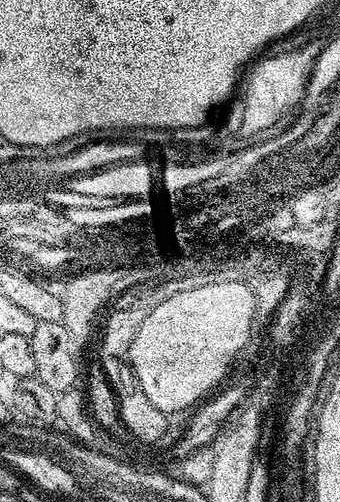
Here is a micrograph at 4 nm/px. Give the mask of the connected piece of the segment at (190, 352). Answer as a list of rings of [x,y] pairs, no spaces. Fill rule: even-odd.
[[[236,283],[209,285],[204,287],[204,291],[186,289],[186,293],[177,295],[176,301],[162,301],[161,307],[154,309],[154,314],[144,322],[144,331],[134,333],[130,349],[138,385],[142,385],[142,393],[150,397],[150,405],[169,413],[184,411],[187,407],[195,408],[197,395],[220,379],[224,363],[228,363],[228,359],[232,359],[232,351],[244,343],[244,335],[248,335],[248,319],[252,319],[252,295],[248,295],[248,290]]]

